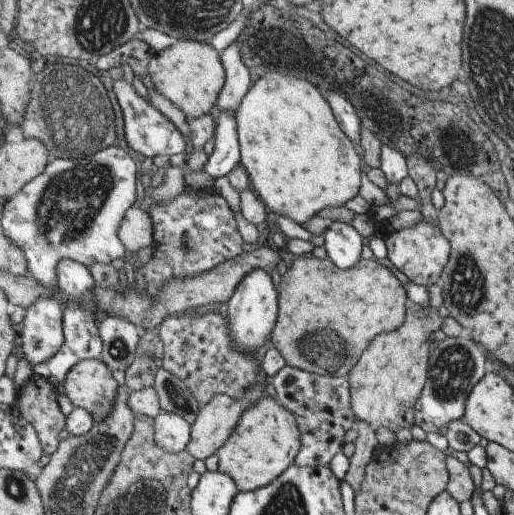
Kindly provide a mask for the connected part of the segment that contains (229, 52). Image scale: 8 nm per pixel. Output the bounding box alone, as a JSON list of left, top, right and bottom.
[217,42,253,112]

